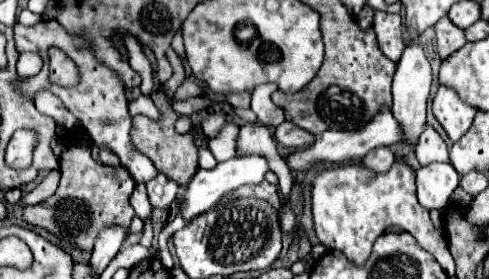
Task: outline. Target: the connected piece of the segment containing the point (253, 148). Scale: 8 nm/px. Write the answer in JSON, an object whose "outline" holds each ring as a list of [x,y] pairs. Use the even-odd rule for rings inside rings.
{"outline":[[[246,124],[240,128],[240,136],[238,136],[238,148],[240,148],[240,156],[244,154],[262,154],[268,162],[270,162],[270,170],[274,174],[278,174],[278,190],[282,192],[284,198],[290,196],[294,178],[290,168],[286,166],[286,162],[282,160],[282,156],[276,150],[276,144],[272,140],[272,134],[266,126],[262,124]]]}

